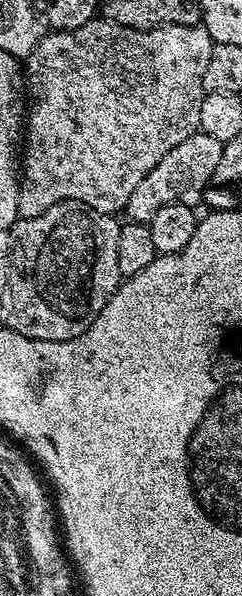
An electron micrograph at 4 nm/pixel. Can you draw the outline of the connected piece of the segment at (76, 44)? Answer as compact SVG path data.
M95 18L67 32L54 30L43 35L24 60L28 111L24 116L24 155L20 160L19 217L44 214L61 200L87 204L97 212L121 213L148 170L172 146L180 146L184 138L199 131L204 70L208 70L214 46L201 24L125 28Z

